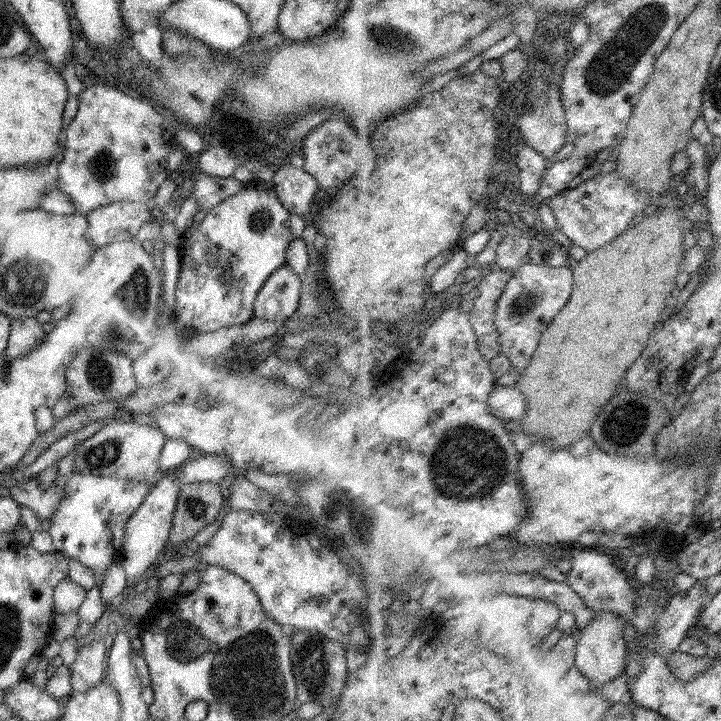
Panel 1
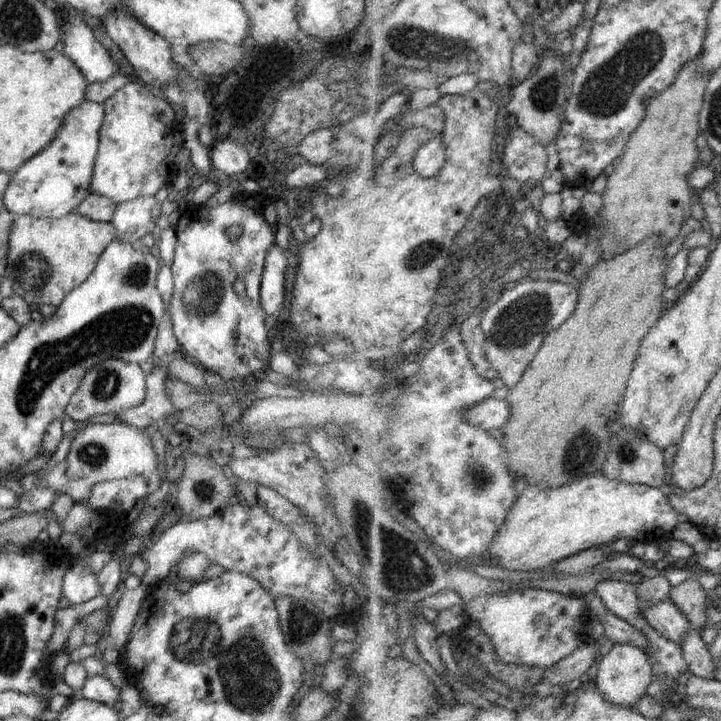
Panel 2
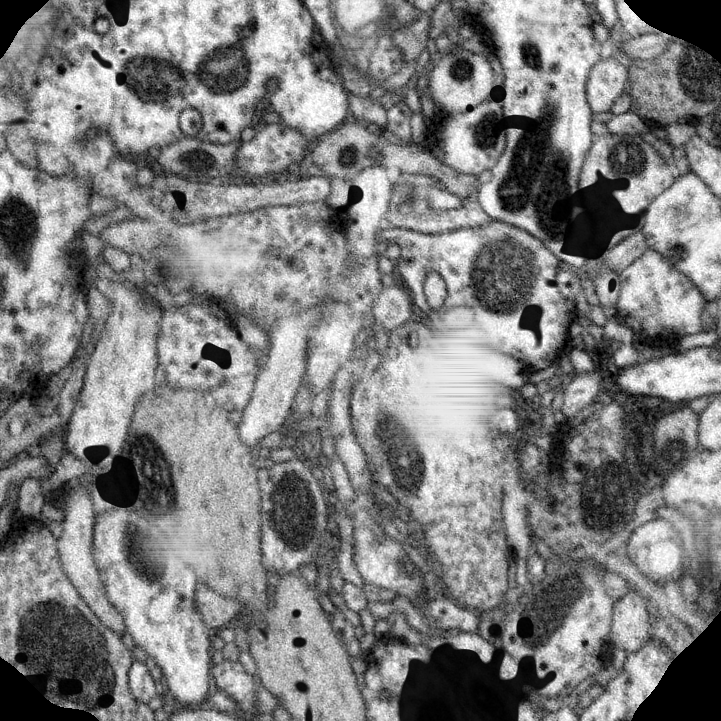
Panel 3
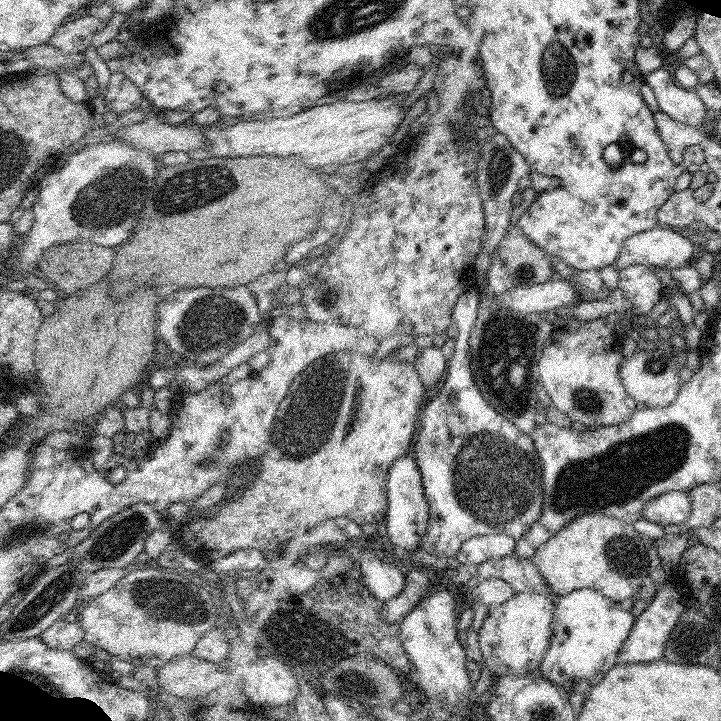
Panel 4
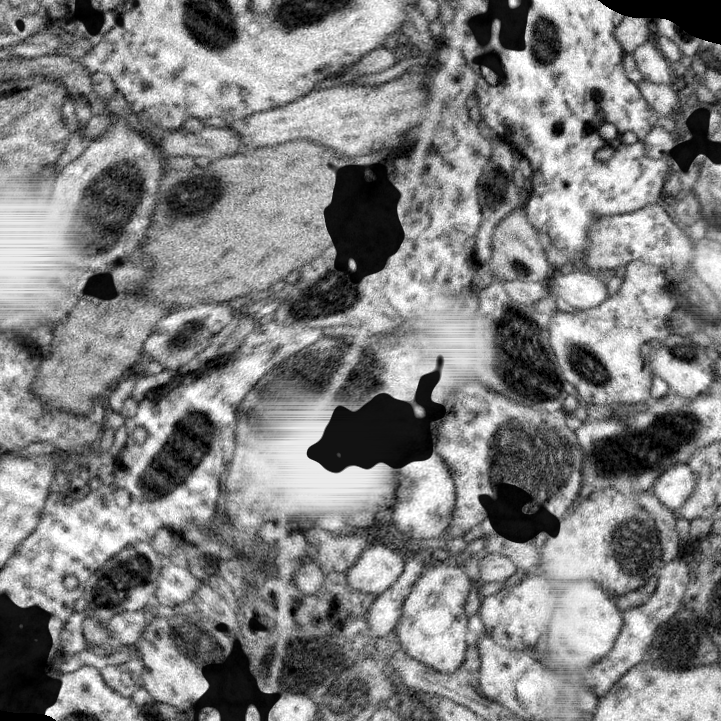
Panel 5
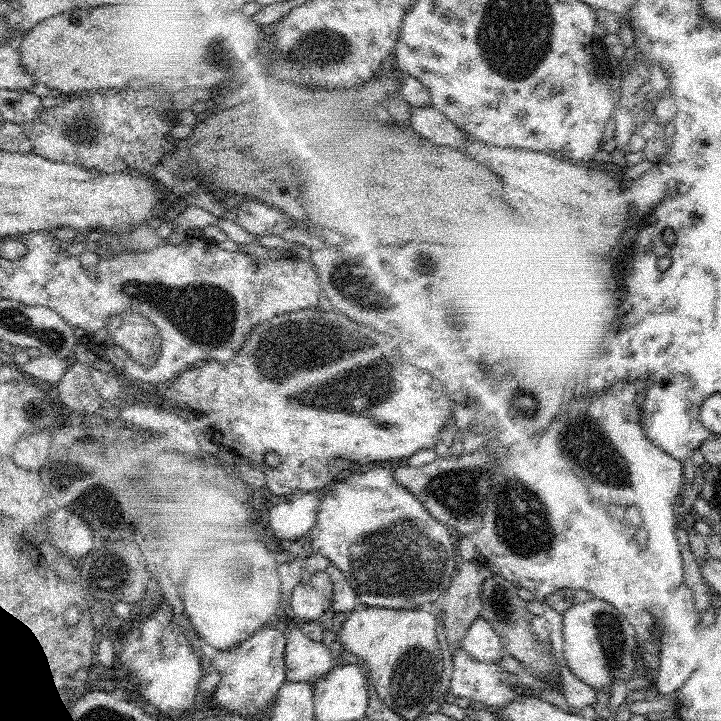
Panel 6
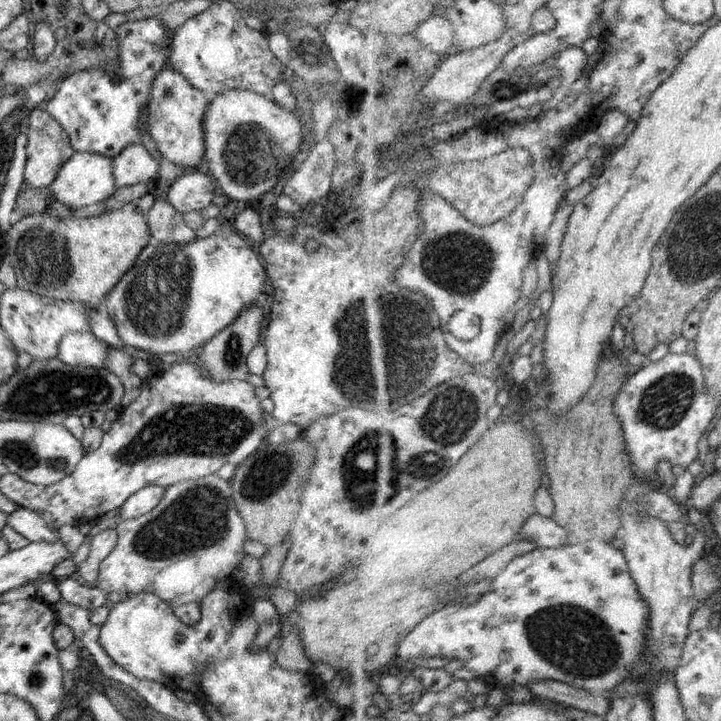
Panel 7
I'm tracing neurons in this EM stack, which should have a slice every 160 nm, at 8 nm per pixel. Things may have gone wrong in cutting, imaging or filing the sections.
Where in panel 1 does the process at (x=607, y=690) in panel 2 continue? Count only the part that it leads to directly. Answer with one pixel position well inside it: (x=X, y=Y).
(x=602, y=654)

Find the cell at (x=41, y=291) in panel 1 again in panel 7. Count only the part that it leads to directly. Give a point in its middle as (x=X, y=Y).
(x=76, y=258)

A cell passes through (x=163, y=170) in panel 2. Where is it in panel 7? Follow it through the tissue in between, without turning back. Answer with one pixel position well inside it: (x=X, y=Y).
(x=132, y=166)

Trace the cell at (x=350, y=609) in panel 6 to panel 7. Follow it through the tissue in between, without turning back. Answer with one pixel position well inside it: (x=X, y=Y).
(x=165, y=225)

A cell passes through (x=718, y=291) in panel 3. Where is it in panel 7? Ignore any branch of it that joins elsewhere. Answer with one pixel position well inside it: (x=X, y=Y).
(x=81, y=181)

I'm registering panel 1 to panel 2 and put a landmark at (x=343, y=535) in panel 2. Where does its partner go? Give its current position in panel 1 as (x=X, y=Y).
(x=345, y=547)

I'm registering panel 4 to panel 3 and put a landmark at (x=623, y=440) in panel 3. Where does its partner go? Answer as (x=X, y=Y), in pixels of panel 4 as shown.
(x=372, y=644)

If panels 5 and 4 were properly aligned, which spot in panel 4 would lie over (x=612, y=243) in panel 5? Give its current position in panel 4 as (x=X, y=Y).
(x=617, y=255)

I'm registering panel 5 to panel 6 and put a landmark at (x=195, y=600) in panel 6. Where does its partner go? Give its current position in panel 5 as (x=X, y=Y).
(x=404, y=648)

